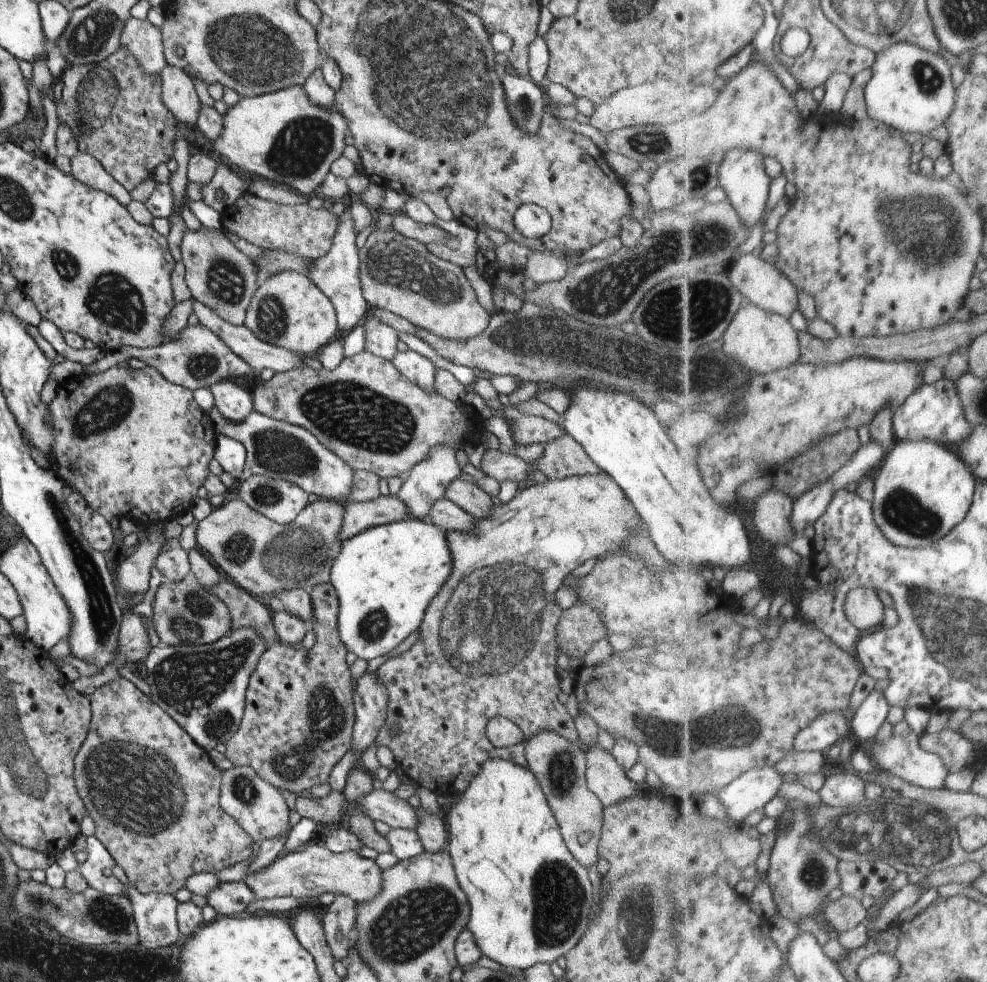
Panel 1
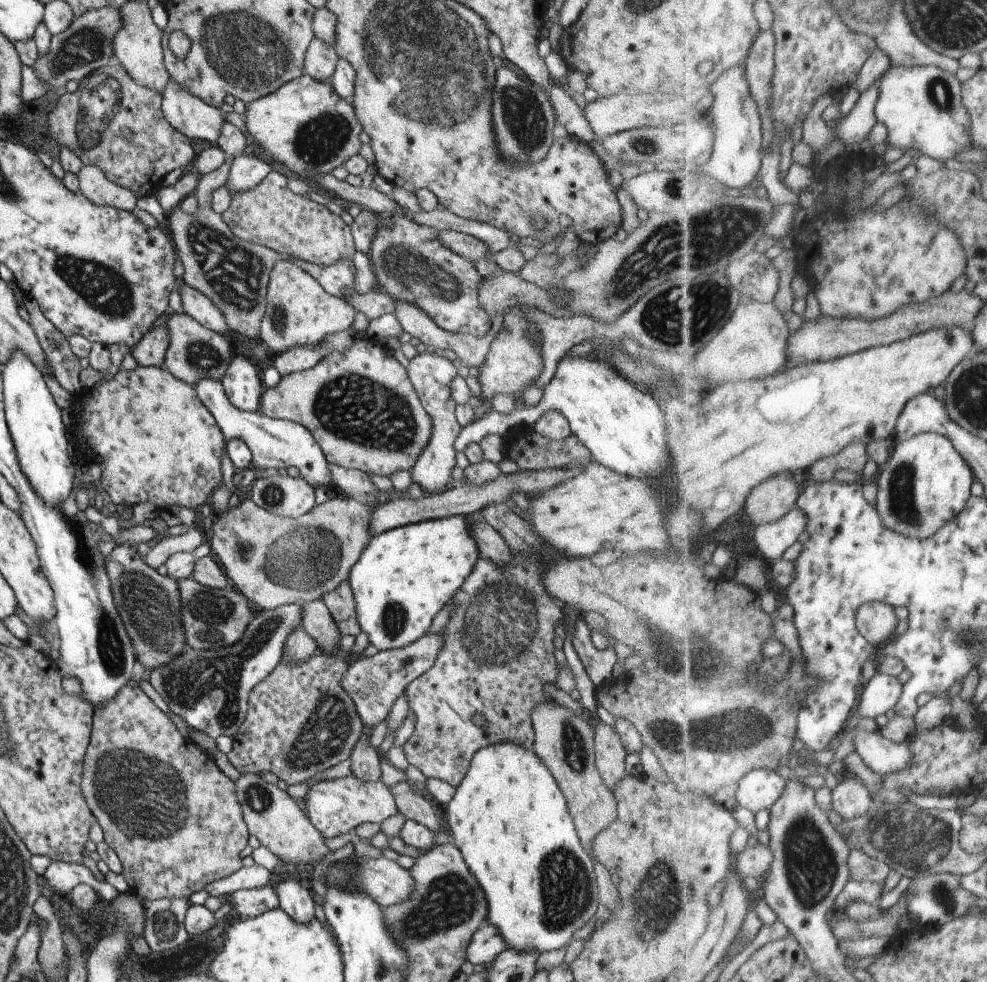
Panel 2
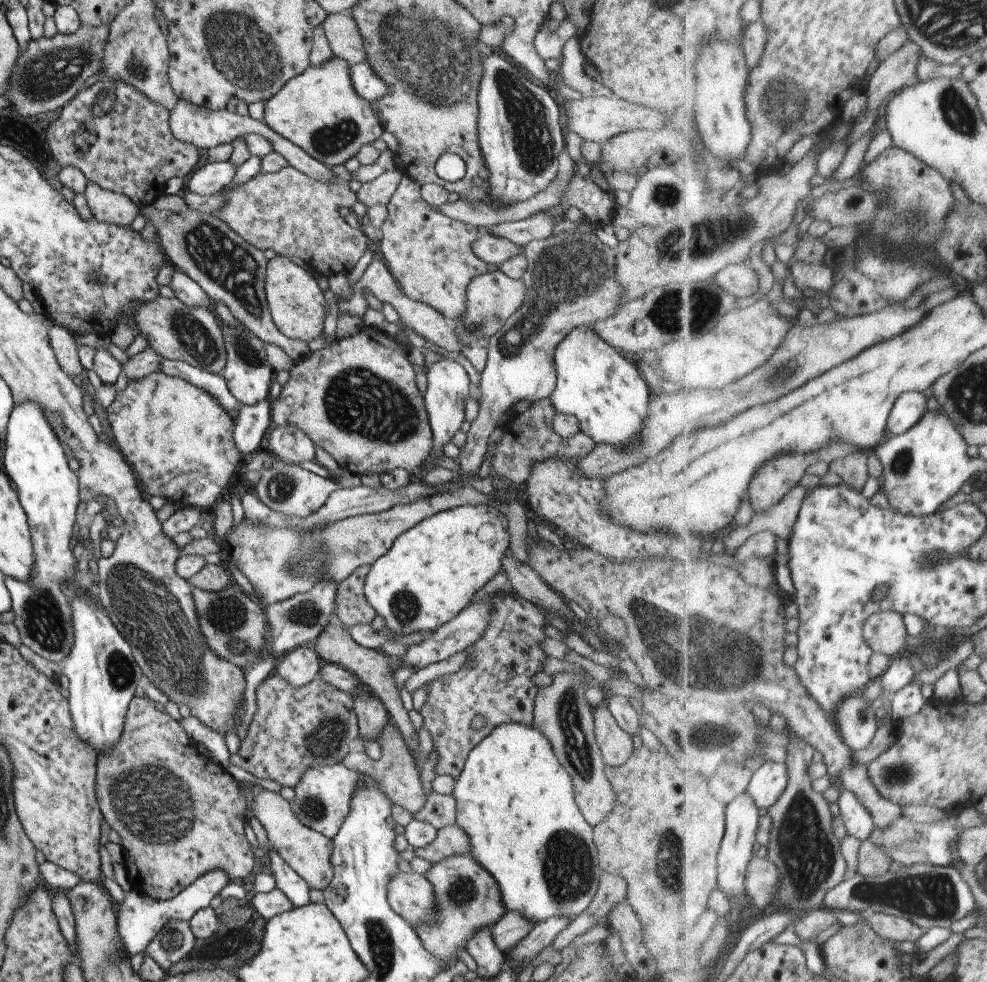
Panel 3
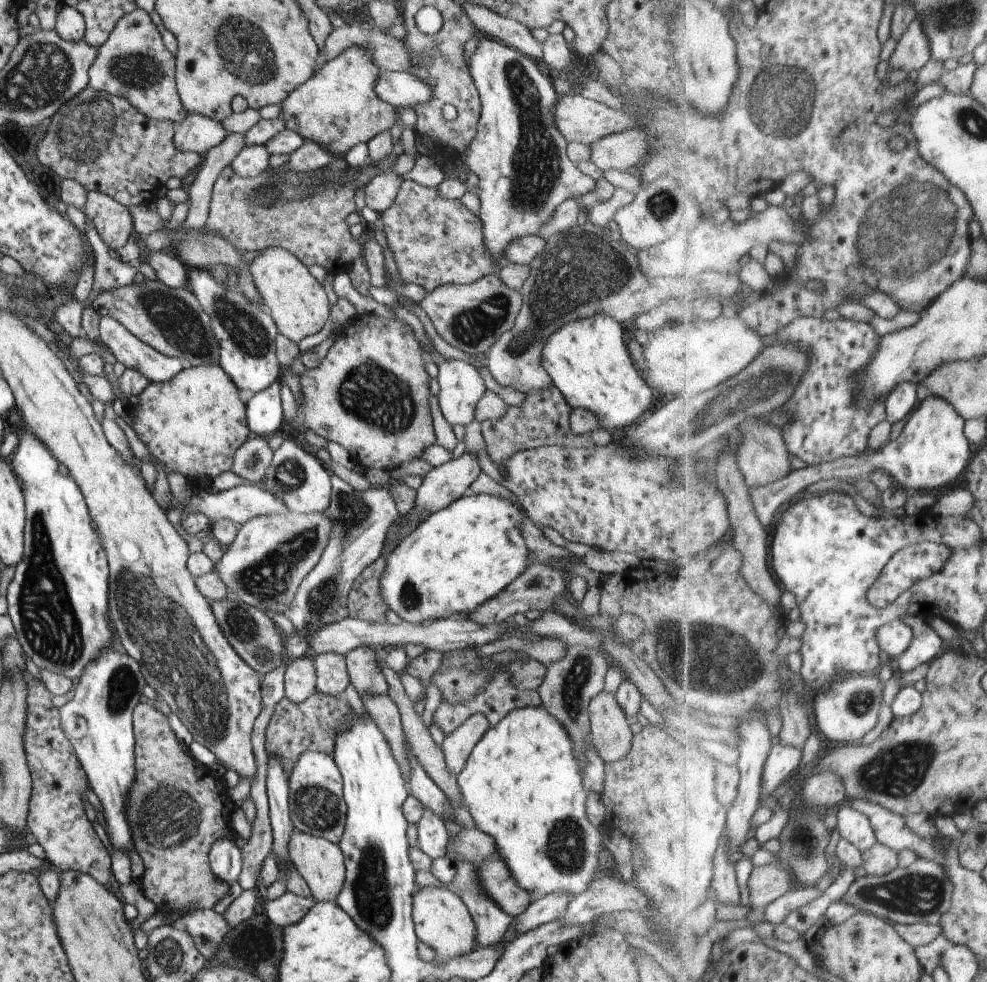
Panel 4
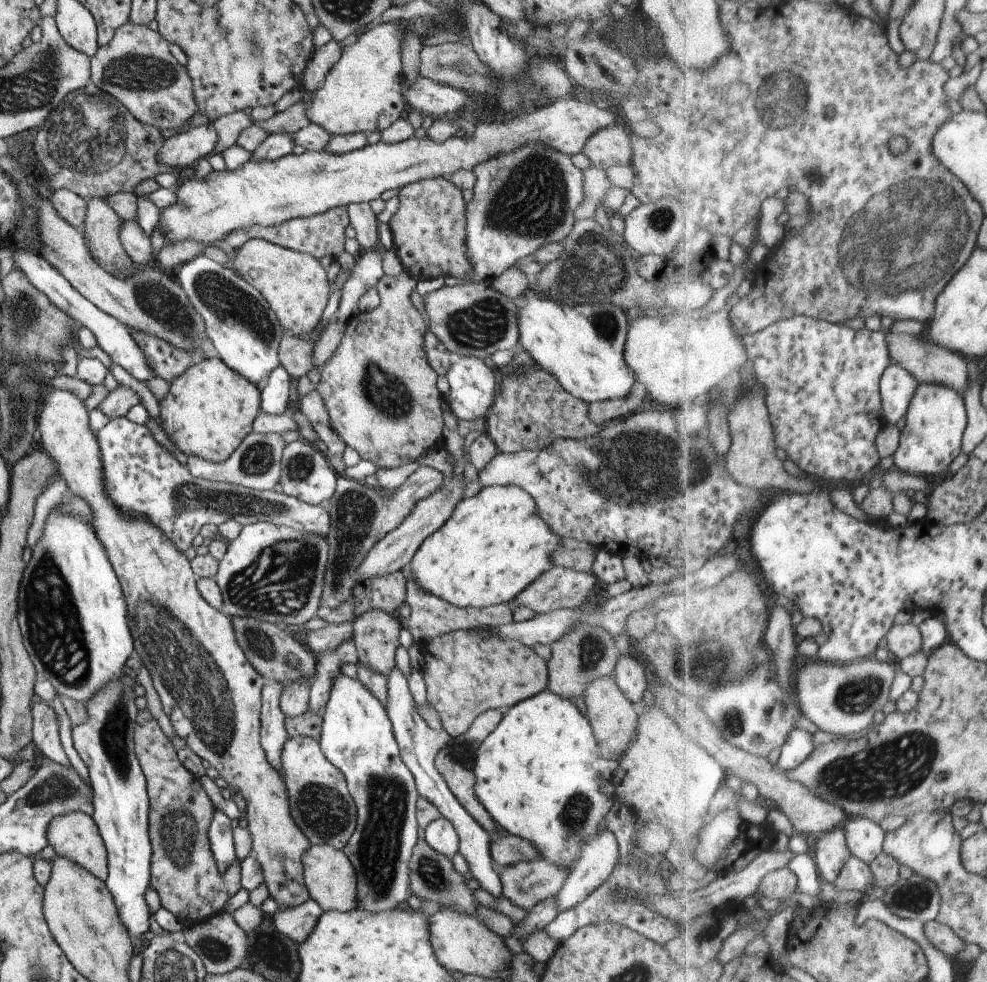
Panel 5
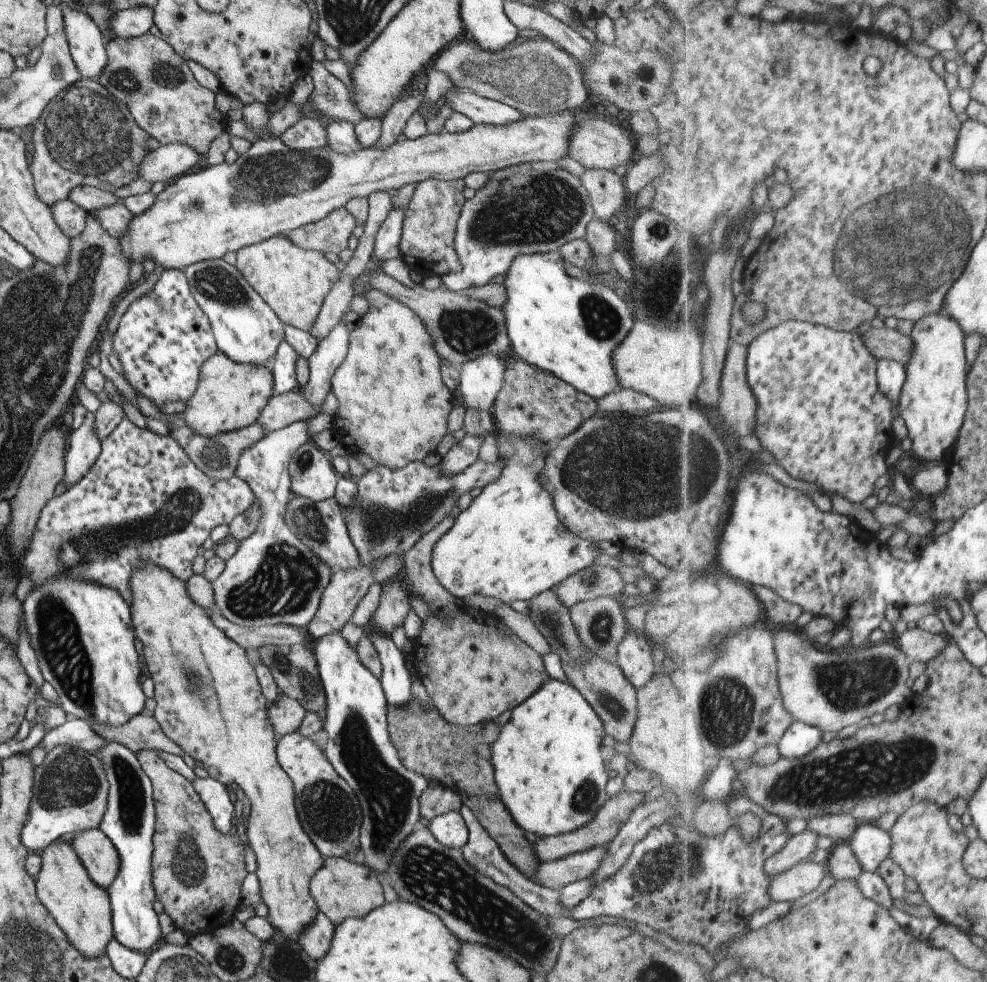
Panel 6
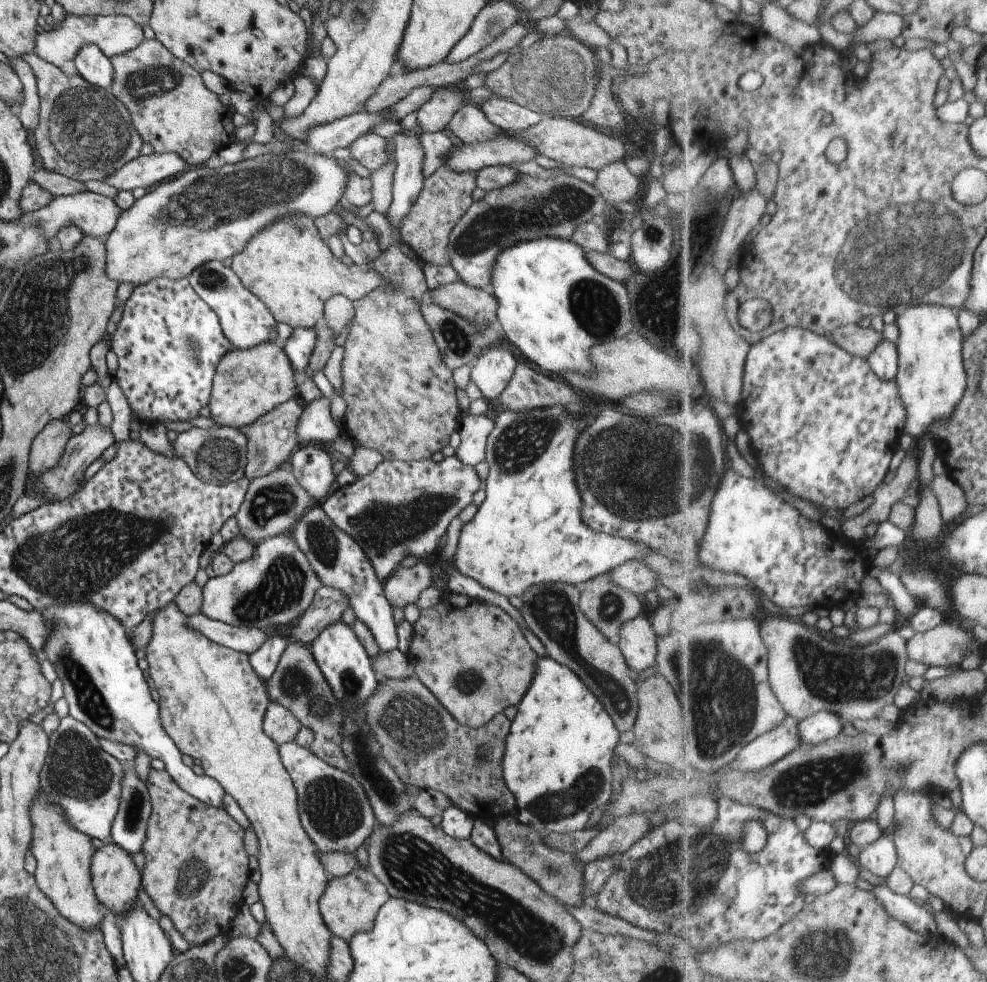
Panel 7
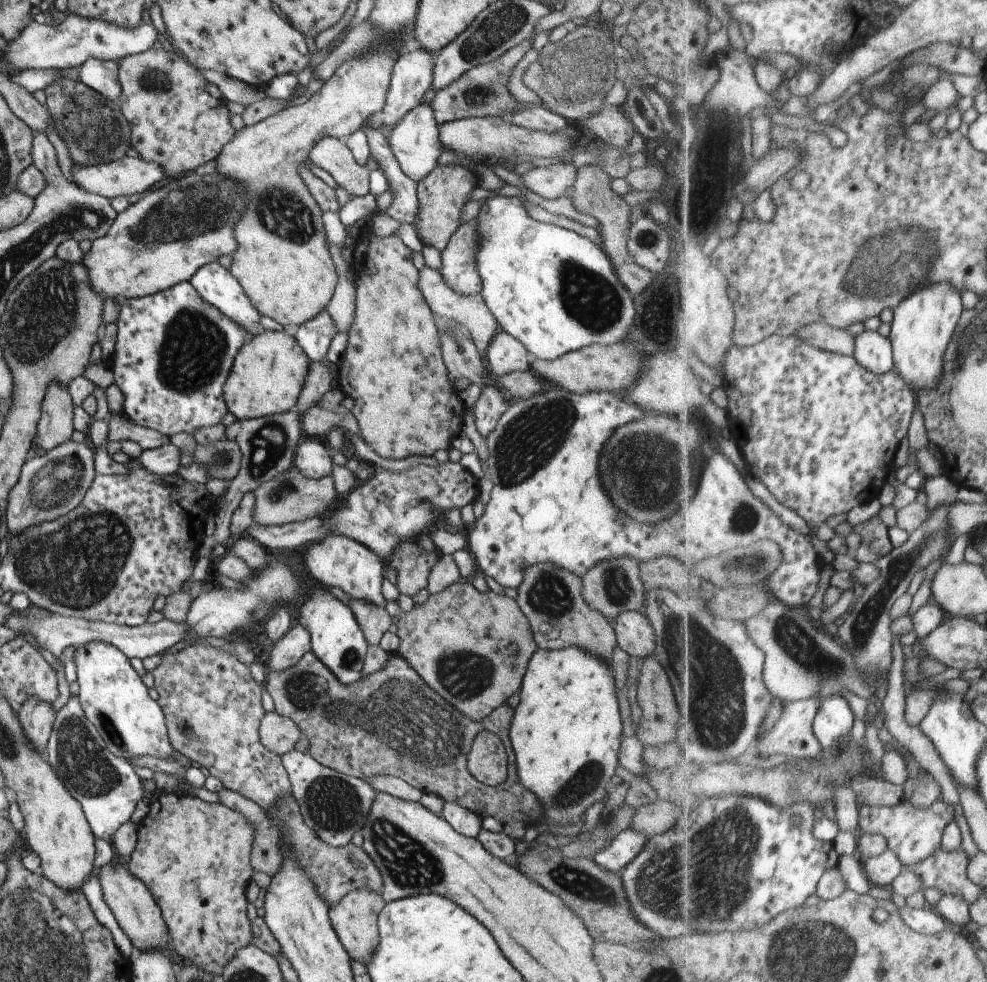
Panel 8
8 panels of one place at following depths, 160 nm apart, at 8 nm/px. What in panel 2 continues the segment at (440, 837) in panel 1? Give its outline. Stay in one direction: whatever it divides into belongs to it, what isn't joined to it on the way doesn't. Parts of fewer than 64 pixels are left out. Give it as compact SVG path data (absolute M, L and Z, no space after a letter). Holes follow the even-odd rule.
M405 779L388 789L392 794L399 814L402 814L406 819L412 819L422 824L433 834L436 834L438 828L441 827L441 814L438 807L429 803L425 794L415 793Z

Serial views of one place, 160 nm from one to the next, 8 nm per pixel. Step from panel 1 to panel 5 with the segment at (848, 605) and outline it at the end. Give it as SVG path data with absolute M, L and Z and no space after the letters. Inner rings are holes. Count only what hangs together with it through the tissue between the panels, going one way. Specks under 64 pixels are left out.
M911 622L895 625L886 636L887 648L893 659L902 659L917 654L924 646L924 638L919 626Z

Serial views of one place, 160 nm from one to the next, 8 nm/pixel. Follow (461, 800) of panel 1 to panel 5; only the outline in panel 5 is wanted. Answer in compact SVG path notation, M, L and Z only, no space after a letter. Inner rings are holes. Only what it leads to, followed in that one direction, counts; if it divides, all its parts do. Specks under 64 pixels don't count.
M543 689L536 695L515 703L512 707L504 710L503 713L503 718L493 729L493 732L485 736L481 744L471 754L471 772L474 774L474 795L478 798L479 804L485 808L489 816L494 820L497 828L501 829L502 832L508 832L510 835L531 841L542 854L541 859L547 859L562 869L571 870L573 864L579 858L580 846L595 835L597 826L603 820L605 813L611 808L612 801L599 792L599 778L608 778L607 775L613 774L618 767L618 762L611 759L603 759L599 756L596 740L594 739L587 715L581 714L572 700L561 698L549 689Z

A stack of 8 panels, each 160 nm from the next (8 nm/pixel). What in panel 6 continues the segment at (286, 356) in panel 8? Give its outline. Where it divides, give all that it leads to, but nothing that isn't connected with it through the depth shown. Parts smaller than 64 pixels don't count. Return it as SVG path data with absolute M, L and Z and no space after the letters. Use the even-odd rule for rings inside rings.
M223 353L211 355L200 366L195 392L186 400L182 418L196 433L210 437L256 422L260 410L275 394L269 366L233 362Z

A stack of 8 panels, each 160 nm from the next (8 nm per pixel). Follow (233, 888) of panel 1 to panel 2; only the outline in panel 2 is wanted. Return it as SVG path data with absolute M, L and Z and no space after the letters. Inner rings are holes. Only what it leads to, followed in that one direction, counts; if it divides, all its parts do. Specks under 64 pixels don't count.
M273 883L267 884L258 889L239 889L227 896L227 902L232 904L232 914L236 913L241 918L253 918L265 911L276 909L278 907L278 898L273 889Z

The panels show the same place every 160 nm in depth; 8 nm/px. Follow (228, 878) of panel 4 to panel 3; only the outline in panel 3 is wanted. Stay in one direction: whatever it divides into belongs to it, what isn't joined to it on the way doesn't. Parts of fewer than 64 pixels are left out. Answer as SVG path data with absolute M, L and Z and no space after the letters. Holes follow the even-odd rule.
M213 869L196 878L187 885L176 897L166 901L158 901L137 890L125 894L122 904L115 904L116 929L124 946L124 953L128 959L138 952L144 952L147 943L157 934L157 931L169 921L188 921L195 912L205 908L209 900L219 894L221 889L231 883L227 873L221 869Z

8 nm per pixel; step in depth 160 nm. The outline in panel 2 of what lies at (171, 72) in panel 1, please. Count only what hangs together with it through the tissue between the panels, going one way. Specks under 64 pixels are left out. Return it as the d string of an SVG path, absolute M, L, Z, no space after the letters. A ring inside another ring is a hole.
M171 80L167 81L161 96L162 115L173 130L190 141L216 144L220 128L226 122L220 108L201 102Z

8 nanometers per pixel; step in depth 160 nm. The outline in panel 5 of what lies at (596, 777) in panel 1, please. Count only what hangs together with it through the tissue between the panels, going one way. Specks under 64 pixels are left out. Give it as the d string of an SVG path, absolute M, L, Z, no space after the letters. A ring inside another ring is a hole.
M613 674L601 679L590 680L582 692L582 699L601 758L616 760L619 753L628 747L630 738L636 729L636 705L622 695L615 684Z

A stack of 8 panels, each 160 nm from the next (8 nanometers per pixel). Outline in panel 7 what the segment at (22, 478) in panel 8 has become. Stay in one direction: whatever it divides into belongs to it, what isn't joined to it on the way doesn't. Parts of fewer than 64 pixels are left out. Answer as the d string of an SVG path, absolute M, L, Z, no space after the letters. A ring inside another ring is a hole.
M97 423L93 426L85 424L83 430L79 434L74 434L67 440L65 450L63 454L61 454L61 460L59 460L51 470L39 472L39 474L35 474L29 482L26 482L24 494L29 497L45 496L47 500L51 501L68 498L81 488L81 480L83 480L85 468L87 468L91 462L94 462L103 450L113 444L114 439L111 430L107 428L107 426L100 427Z

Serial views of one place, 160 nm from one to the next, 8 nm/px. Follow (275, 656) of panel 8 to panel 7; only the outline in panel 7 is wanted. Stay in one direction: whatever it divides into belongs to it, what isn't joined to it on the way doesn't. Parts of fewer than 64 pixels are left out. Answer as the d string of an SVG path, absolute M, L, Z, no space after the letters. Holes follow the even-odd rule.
M321 585L309 608L291 630L291 642L307 647L329 624L341 621L343 610L349 606L345 594L331 586Z

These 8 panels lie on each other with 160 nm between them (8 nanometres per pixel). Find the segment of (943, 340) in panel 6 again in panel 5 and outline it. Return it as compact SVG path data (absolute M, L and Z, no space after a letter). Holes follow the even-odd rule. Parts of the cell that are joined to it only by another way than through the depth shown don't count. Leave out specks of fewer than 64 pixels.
M921 383L910 402L893 464L906 473L923 476L943 474L949 464L963 452L967 428L968 408L964 396L956 388L951 385Z

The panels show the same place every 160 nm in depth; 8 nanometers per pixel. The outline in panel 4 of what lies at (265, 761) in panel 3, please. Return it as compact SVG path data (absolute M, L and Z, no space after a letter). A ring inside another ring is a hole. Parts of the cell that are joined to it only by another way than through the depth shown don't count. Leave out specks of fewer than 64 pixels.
M314 692L299 703L292 703L283 697L275 706L269 724L265 729L264 748L267 755L281 759L288 776L293 763L303 751L317 751L330 755L336 732L348 727L351 710L343 697L330 697Z

